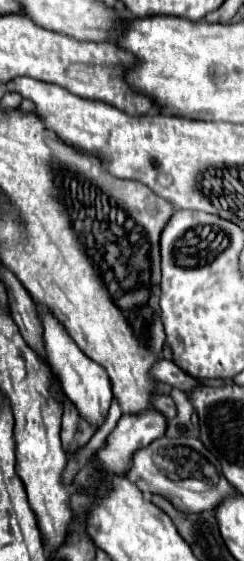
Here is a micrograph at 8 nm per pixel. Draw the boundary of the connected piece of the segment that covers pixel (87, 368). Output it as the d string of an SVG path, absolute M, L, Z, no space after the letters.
M38 306L38 316L42 320L44 326L44 342L46 342L46 354L50 360L50 366L54 370L54 374L60 380L60 386L64 390L64 394L72 400L72 404L78 408L80 416L92 424L94 428L100 428L108 416L108 408L112 402L112 384L106 378L108 374L104 372L102 366L98 366L96 362L92 362L90 358L86 358L80 348L72 342L72 338L64 332L64 328L58 324L58 320L42 306Z

